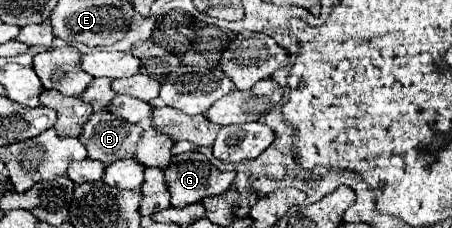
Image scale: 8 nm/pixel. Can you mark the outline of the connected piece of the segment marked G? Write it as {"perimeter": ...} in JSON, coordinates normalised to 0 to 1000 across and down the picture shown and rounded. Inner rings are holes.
{"perimeter":[[[407,667],[381,693],[381,719],[363,737],[363,781],[367,781],[367,825],[376,842],[376,895],[389,912],[442,886],[451,860],[478,860],[491,851],[509,825],[522,754],[482,754],[451,675],[442,667]]]}

